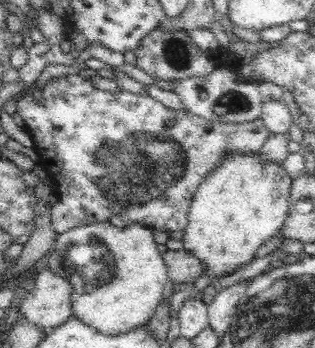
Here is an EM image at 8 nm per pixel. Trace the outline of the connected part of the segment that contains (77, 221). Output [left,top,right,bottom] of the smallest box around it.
[16,73,272,234]

